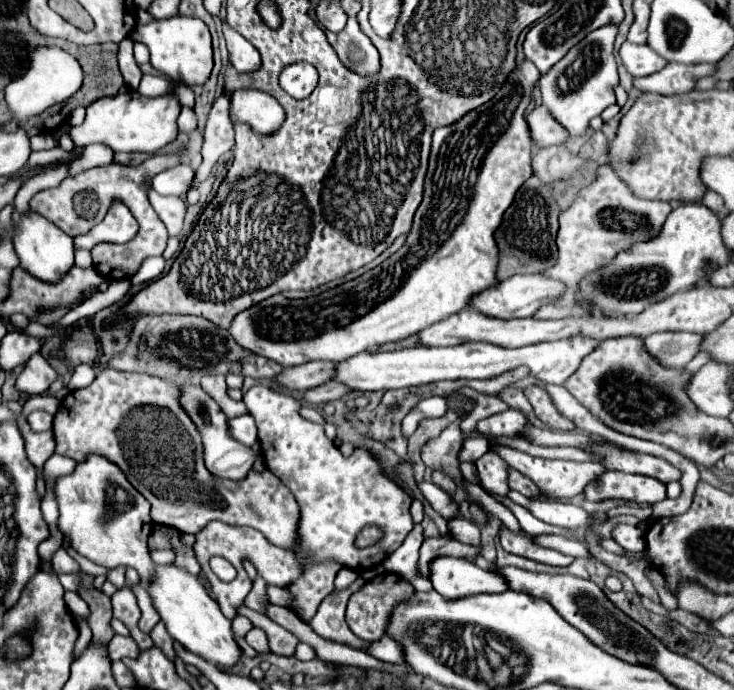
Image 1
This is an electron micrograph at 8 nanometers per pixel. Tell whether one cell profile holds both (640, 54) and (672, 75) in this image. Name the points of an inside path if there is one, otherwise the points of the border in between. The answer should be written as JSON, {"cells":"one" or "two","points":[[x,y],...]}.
{"cells":"two","points":[[634,78],[645,77],[648,75],[653,75],[654,73],[658,73],[658,71],[662,71],[663,68],[666,68],[669,65],[669,62]]}

